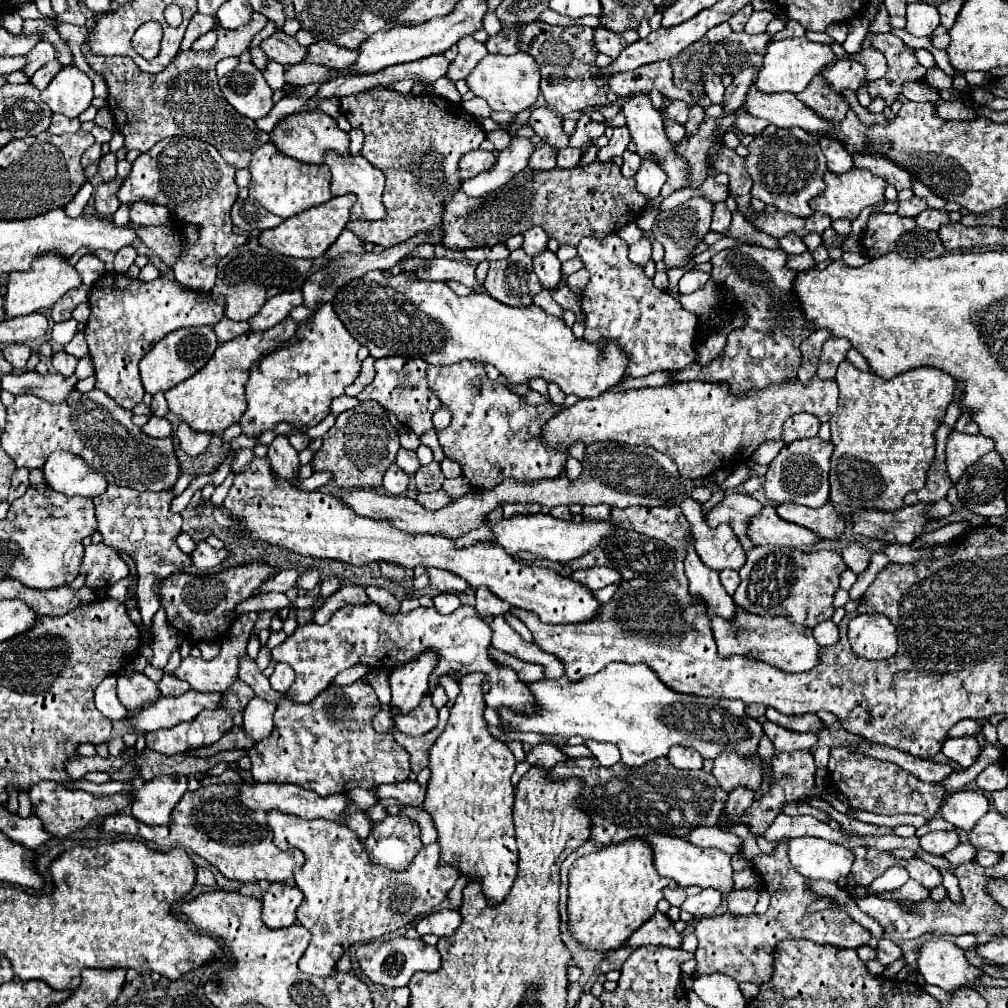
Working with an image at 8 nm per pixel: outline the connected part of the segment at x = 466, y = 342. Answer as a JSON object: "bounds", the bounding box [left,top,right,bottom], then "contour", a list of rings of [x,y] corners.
{"bounds":[332,272,628,398],"contour":[[[370,272],[362,278],[354,278],[350,284],[342,286],[332,306],[348,328],[348,332],[370,350],[370,356],[412,356],[422,358],[428,364],[456,364],[462,360],[478,360],[484,364],[494,364],[504,376],[508,376],[510,384],[528,382],[534,376],[542,376],[548,382],[554,380],[566,394],[576,394],[578,398],[594,398],[604,394],[610,386],[622,380],[628,358],[622,354],[618,344],[608,344],[604,348],[602,358],[598,346],[574,338],[572,330],[564,324],[564,320],[546,314],[538,306],[506,306],[494,300],[490,294],[454,294],[444,282],[426,282],[418,278],[414,272],[400,272],[394,276],[386,276],[386,272]]]}

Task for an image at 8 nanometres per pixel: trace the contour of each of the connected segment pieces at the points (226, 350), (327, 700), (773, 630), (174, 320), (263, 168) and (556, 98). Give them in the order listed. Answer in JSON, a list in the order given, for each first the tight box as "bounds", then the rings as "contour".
[{"bounds":[164,318,298,434],"contour":[[[286,318],[270,330],[246,332],[226,344],[220,344],[216,348],[214,356],[206,362],[206,366],[198,374],[194,374],[186,382],[180,382],[178,386],[164,392],[170,412],[174,412],[180,420],[184,420],[192,430],[208,432],[208,434],[226,430],[230,424],[238,422],[246,410],[244,386],[246,386],[248,374],[250,374],[250,366],[258,358],[276,350],[278,344],[282,346],[286,340],[290,340],[296,332],[296,326],[298,324],[292,318]]]},{"bounds":[240,656,410,796],"contour":[[[248,656],[246,662],[242,662],[240,680],[252,686],[258,698],[276,704],[272,736],[248,750],[252,760],[250,772],[256,782],[296,784],[306,790],[314,790],[318,796],[330,796],[344,794],[352,788],[370,790],[384,782],[408,780],[410,754],[394,740],[392,734],[380,734],[372,728],[372,718],[380,710],[380,702],[368,682],[356,680],[348,686],[330,684],[312,702],[298,704],[272,690],[270,680]]]},{"bounds":[712,610,820,672],"contour":[[[736,610],[736,614],[738,614],[738,622],[734,622],[734,626],[738,626],[742,634],[730,634],[730,626],[726,626],[722,618],[714,618],[712,622],[718,652],[722,652],[724,656],[730,656],[730,654],[744,656],[746,650],[754,650],[754,654],[758,654],[762,662],[776,666],[784,672],[808,672],[814,666],[818,666],[820,644],[816,642],[810,628],[786,622],[786,618],[758,618],[754,614],[746,614],[744,610]]]},{"bounds":[86,274,224,410],"contour":[[[106,274],[98,282],[128,282],[126,288],[96,284],[90,290],[90,320],[86,324],[86,340],[96,370],[96,388],[110,394],[122,408],[132,410],[142,402],[144,388],[138,372],[140,358],[168,332],[188,326],[214,326],[224,318],[222,302],[182,290],[168,276],[152,282],[130,280],[124,274]]]},{"bounds":[250,142,332,218],"contour":[[[274,142],[262,144],[250,162],[250,196],[256,198],[268,212],[274,212],[280,218],[290,218],[302,210],[320,206],[332,198],[330,194],[330,170],[318,168],[314,164],[300,164],[296,158],[286,156],[276,148]]]},{"bounds":[486,22,608,116],"contour":[[[532,22],[516,30],[502,30],[490,36],[486,42],[490,54],[516,54],[518,50],[528,52],[540,64],[542,74],[542,96],[558,116],[568,116],[586,106],[608,104],[606,80],[600,76],[596,66],[598,48],[594,42],[594,28],[574,26],[552,26],[548,22]]]}]

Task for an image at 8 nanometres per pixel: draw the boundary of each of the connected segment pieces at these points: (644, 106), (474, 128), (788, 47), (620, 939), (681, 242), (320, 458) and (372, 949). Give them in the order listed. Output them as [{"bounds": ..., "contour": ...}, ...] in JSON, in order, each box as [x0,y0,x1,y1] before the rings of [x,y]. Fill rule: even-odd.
[{"bounds":[622,94,690,209],"contour":[[[640,94],[640,96],[632,96],[630,100],[628,100],[628,104],[622,108],[622,112],[624,112],[624,116],[626,116],[626,126],[628,126],[628,130],[630,130],[630,134],[632,134],[632,140],[634,140],[634,144],[636,144],[636,154],[638,156],[652,156],[654,158],[654,162],[666,172],[666,176],[668,176],[668,180],[666,180],[666,184],[662,186],[660,196],[654,200],[652,206],[653,209],[659,209],[661,202],[668,197],[672,192],[676,192],[676,190],[680,190],[680,188],[686,188],[688,186],[688,180],[690,180],[690,170],[688,170],[688,162],[680,156],[680,154],[676,154],[674,152],[674,148],[676,148],[676,144],[666,136],[666,130],[664,130],[664,122],[662,122],[662,116],[660,116],[660,112],[658,110],[654,110],[652,108],[652,104],[650,104],[650,98],[646,96],[646,94]]]},{"bounds":[340,86,486,248],"contour":[[[376,86],[362,94],[352,94],[342,98],[340,112],[346,116],[352,128],[360,128],[366,134],[362,156],[374,168],[386,174],[384,206],[388,216],[378,222],[352,220],[346,228],[358,230],[358,234],[362,234],[362,238],[366,238],[368,242],[388,248],[412,238],[414,234],[418,234],[418,230],[430,230],[432,226],[442,222],[442,206],[450,200],[450,194],[462,184],[462,180],[458,178],[460,158],[470,150],[478,150],[482,140],[486,138],[486,132],[482,130],[480,122],[472,114],[468,114],[462,108],[462,104],[452,104],[434,94],[418,94],[418,96],[402,94],[386,86]]]},{"bounds":[752,36,836,94],"contour":[[[806,36],[804,38],[786,38],[786,40],[770,42],[768,50],[764,54],[764,62],[762,62],[762,66],[758,70],[758,76],[756,76],[752,86],[758,92],[766,92],[766,94],[772,94],[772,92],[792,92],[792,94],[798,94],[798,92],[802,92],[808,86],[808,82],[824,66],[828,66],[834,60],[836,60],[836,56],[834,56],[830,46],[810,42],[810,40],[806,40]]]},{"bounds":[568,838,678,952],"contour":[[[630,838],[630,840],[618,842],[618,844],[610,844],[598,852],[578,858],[572,864],[568,878],[570,878],[568,916],[570,916],[572,936],[578,942],[582,942],[586,948],[602,950],[602,952],[620,948],[632,936],[632,932],[638,930],[656,912],[656,904],[664,898],[662,890],[678,886],[674,880],[668,880],[656,872],[652,846],[640,838]]]},{"bounds":[652,198,712,268],"contour":[[[692,198],[680,208],[674,208],[670,212],[660,212],[656,216],[656,222],[652,226],[654,238],[664,246],[664,266],[670,268],[684,268],[692,262],[694,248],[704,240],[706,232],[710,230],[712,222],[712,204],[704,198]]]},{"bounds":[312,400,400,490],"contour":[[[366,400],[366,402],[360,402],[352,410],[338,414],[336,424],[322,438],[322,448],[314,456],[312,468],[314,472],[322,472],[322,470],[330,472],[332,482],[338,488],[380,490],[382,478],[388,466],[396,460],[398,448],[400,448],[398,432],[390,424],[386,410],[378,402]]]},{"bounds":[356,936,440,986],"contour":[[[404,936],[392,938],[392,940],[374,940],[374,942],[366,942],[358,948],[356,952],[358,962],[362,972],[376,984],[384,984],[384,986],[406,986],[412,978],[412,974],[416,972],[436,972],[440,968],[440,954],[436,950],[436,946],[428,946],[422,938],[410,940]]]}]

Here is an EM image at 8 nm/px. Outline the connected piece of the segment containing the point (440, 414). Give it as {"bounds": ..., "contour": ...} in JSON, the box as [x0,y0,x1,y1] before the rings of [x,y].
{"bounds":[432,406,450,430],"contour":[[[446,406],[438,408],[438,410],[434,412],[434,416],[432,416],[432,422],[434,422],[434,428],[436,428],[436,430],[446,428],[446,424],[450,422],[450,410],[448,410]]]}

